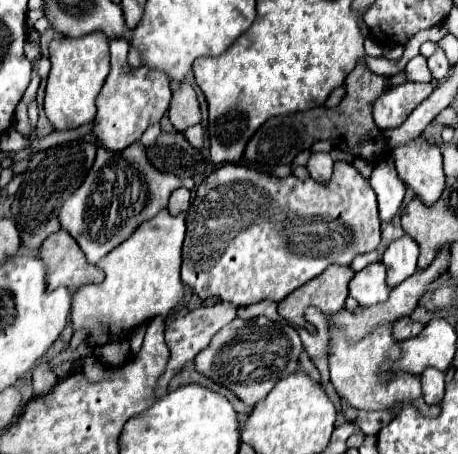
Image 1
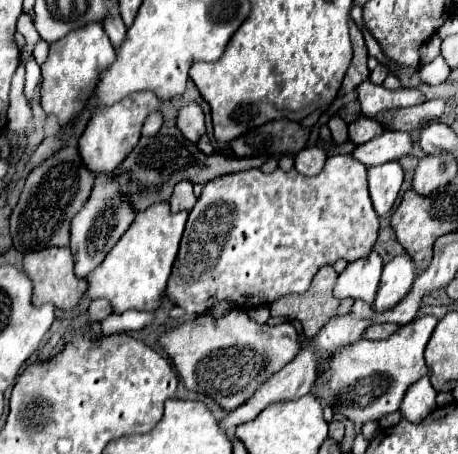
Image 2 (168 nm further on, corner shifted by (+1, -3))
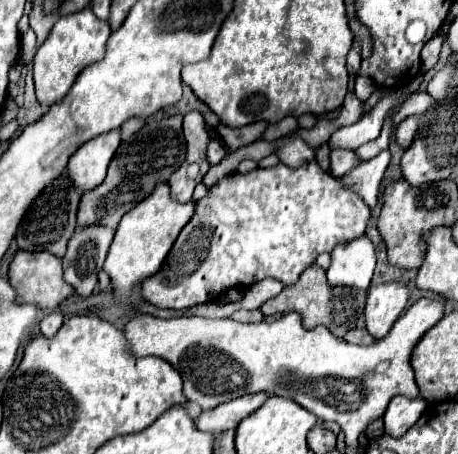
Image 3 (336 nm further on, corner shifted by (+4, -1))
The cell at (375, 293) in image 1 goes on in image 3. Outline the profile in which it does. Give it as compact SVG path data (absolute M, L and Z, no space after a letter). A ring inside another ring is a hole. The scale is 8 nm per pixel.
M362 235L360 239L338 245L332 251L332 263L328 269L328 283L332 287L368 289L376 267L376 253L372 241Z

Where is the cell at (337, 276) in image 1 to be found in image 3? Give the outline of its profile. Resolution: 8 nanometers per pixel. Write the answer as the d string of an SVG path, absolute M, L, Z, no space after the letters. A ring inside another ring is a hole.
M310 265L298 279L296 285L284 287L280 295L268 299L260 311L264 315L276 315L276 313L288 313L288 311L296 311L302 317L302 325L312 329L318 325L324 325L326 329L330 329L336 337L344 337L344 333L348 333L348 329L356 327L356 321L360 317L360 313L364 311L364 303L366 303L366 293L364 291L356 291L350 287L330 287L326 281L326 271L318 265Z

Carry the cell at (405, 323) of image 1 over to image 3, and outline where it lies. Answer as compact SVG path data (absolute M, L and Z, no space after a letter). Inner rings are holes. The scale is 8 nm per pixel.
M350 329L350 331L344 335L344 339L346 339L348 343L358 343L358 345L370 345L370 343L374 343L372 335L370 335L366 329Z

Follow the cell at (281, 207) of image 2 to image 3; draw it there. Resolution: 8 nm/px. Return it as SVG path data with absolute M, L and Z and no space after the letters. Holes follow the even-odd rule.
M316 161L302 165L300 169L290 169L278 163L270 169L254 169L250 173L230 173L212 185L196 203L196 211L188 225L180 231L164 267L142 283L142 295L152 305L160 309L186 309L190 305L200 305L218 301L232 287L250 287L262 279L278 279L282 285L294 285L302 271L310 267L320 253L332 253L338 243L348 243L364 235L370 219L370 207L364 205L362 197L346 189L342 179L332 177L322 171Z

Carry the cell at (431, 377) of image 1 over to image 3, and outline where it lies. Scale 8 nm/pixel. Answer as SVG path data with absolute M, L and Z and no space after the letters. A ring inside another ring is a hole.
M394 397L384 413L384 431L392 437L404 435L424 413L426 401L424 397Z

